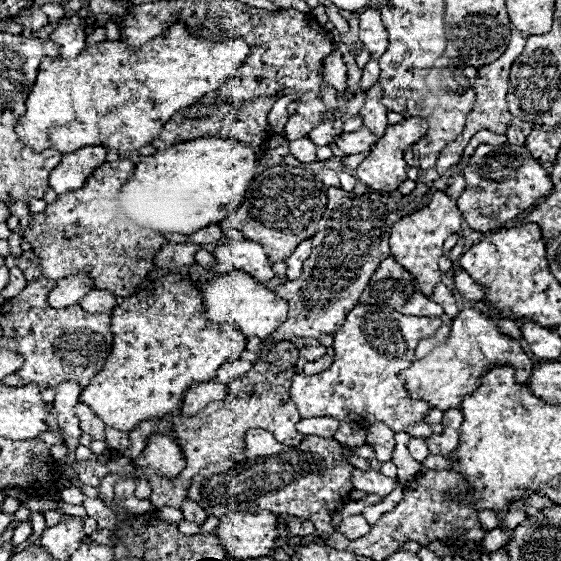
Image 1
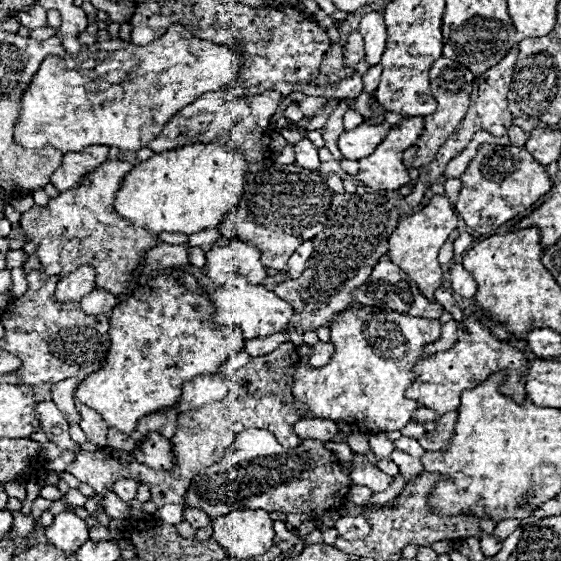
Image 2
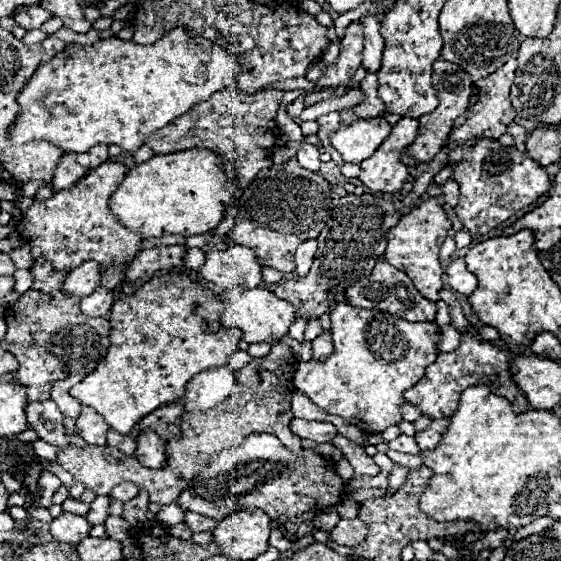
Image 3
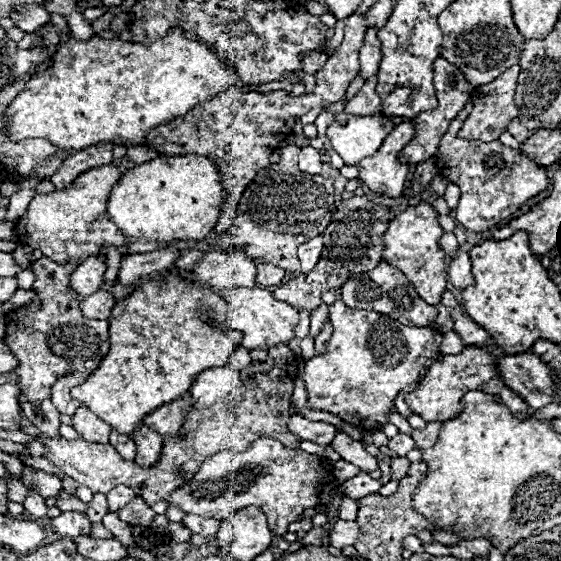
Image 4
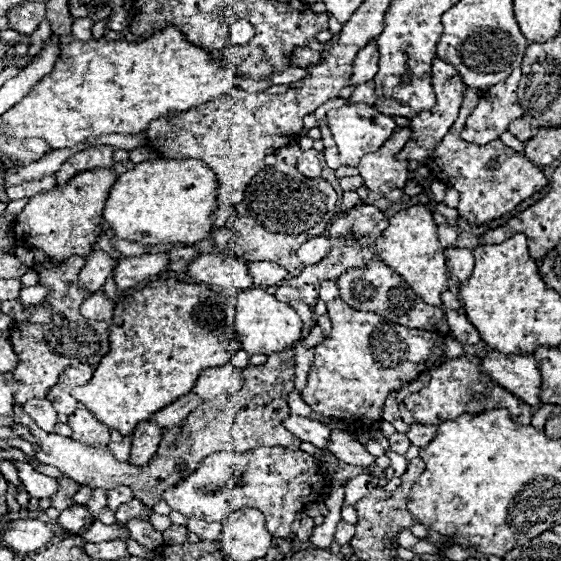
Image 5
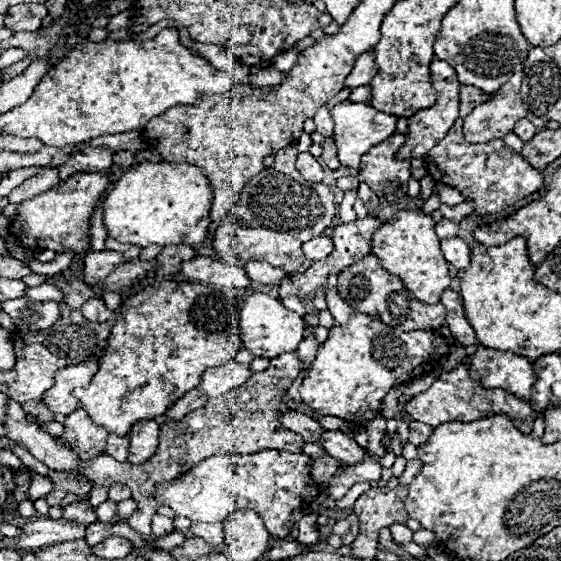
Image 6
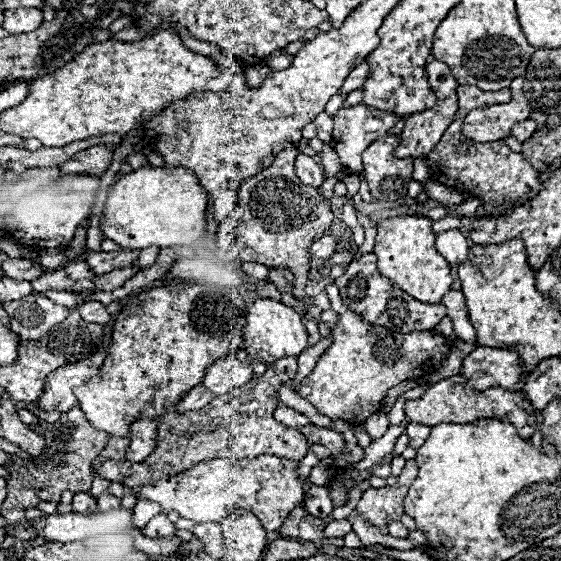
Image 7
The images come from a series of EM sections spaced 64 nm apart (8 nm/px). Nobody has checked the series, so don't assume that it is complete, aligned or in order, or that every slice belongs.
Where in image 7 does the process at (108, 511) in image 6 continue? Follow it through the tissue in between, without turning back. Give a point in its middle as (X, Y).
(110, 503)

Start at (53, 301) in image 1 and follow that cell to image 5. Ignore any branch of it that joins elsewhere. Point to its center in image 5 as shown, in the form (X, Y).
(98, 265)

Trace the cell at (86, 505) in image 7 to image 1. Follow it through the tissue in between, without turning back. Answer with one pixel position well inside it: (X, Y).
(62, 541)

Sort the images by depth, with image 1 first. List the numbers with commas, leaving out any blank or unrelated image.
1, 2, 3, 4, 5, 6, 7

